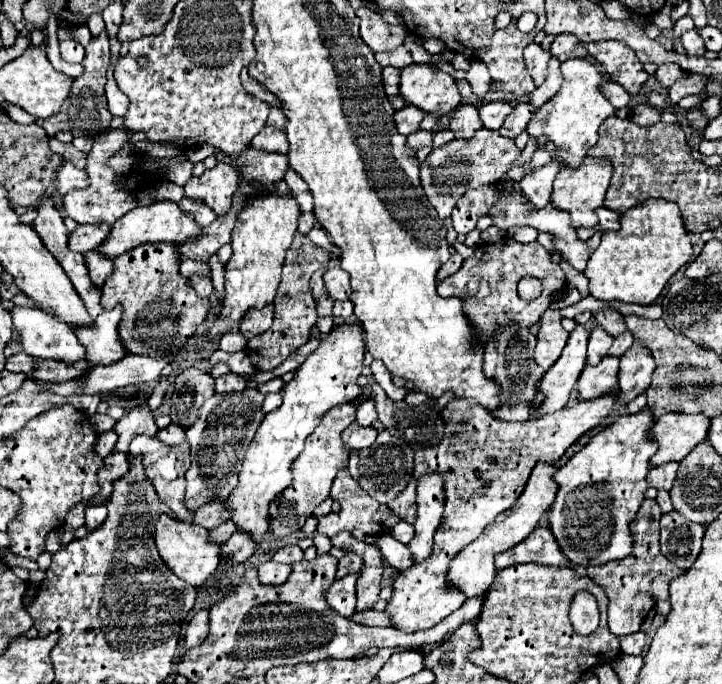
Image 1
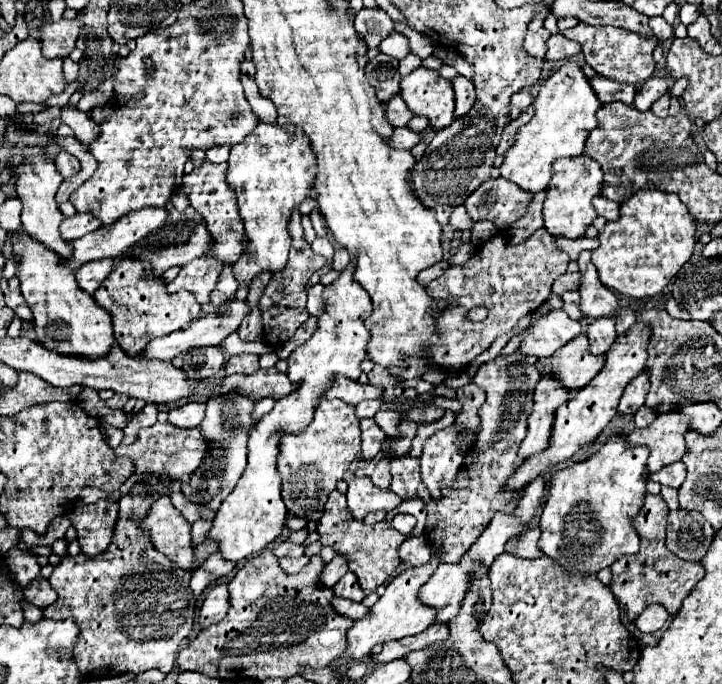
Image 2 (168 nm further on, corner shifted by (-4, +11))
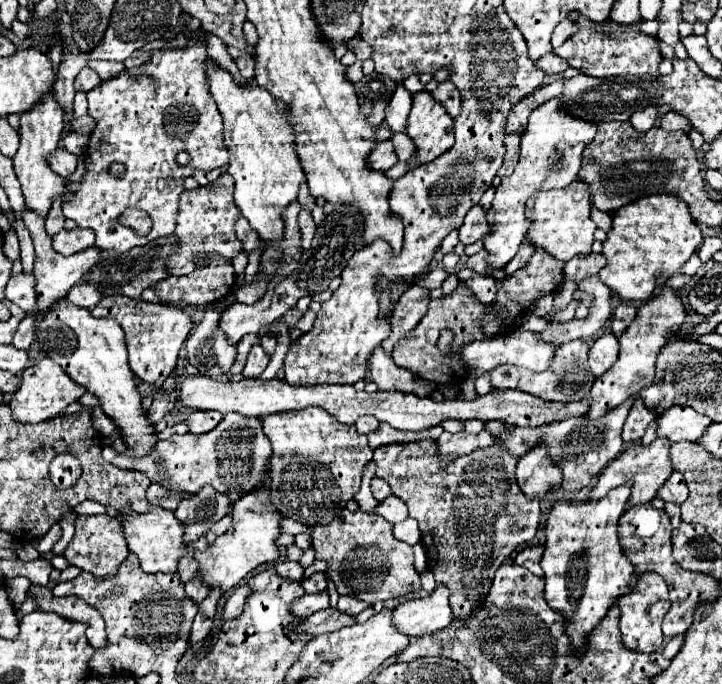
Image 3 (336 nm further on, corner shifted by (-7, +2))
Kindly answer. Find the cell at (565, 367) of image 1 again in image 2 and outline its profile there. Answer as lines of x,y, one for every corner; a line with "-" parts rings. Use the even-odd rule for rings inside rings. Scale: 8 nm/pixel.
543,375
541,381
535,387
535,405
533,413
529,415
529,427
527,437
523,439
519,447
519,455
533,455
545,449
549,443
549,429
553,423
553,413
557,407
561,407
565,401
569,401
571,391
553,375

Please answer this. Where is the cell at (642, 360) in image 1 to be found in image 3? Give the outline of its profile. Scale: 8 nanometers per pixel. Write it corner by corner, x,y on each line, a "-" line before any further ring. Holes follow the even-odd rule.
640,400
634,402
626,422
624,422
624,430
622,430
622,440
624,442
636,442
644,436
646,428
650,422
656,420
656,414
652,414

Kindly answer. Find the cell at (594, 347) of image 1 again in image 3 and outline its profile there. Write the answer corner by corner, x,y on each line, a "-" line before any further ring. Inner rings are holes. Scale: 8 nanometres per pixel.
614,334
600,336
592,344
590,358
588,358
588,364
590,364
590,370
592,370
594,378
600,378
606,370
610,370
612,364
616,362
616,358
618,358
618,342
616,342
616,336

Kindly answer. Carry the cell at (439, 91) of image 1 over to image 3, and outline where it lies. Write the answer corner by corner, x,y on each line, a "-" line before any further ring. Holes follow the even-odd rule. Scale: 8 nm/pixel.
418,92
406,122
406,134
416,146
418,162
428,164
454,146
454,120
438,102
432,102
430,92

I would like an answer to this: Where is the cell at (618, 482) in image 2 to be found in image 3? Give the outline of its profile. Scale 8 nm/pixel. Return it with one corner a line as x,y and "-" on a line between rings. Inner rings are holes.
632,486
610,490
598,502
558,502
546,522
546,550
542,570
546,578
546,600
564,618
564,630
574,654
582,654
586,638
606,618
620,596
634,590
638,574
618,542
618,520
624,512

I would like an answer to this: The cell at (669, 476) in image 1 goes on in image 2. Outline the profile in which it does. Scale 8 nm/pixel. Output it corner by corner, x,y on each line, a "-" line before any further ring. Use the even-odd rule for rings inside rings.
675,461
673,465
665,465
657,473
649,475
649,479
657,481
661,485
669,485
669,487
677,489
685,479
685,463
683,461

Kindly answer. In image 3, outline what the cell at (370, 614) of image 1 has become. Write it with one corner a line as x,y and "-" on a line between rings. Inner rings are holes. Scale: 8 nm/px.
320,610
312,616
308,616
298,628
296,634
310,634
310,636
320,636
320,634
328,634
328,632
336,632
344,626
352,626
356,624
354,616
348,614
340,614
340,610

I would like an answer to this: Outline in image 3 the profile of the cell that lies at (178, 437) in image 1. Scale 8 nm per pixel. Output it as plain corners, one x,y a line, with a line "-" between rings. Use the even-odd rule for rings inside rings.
190,412
188,414
188,428
192,434
206,434
210,430
214,430
214,426
222,420
222,414
216,412

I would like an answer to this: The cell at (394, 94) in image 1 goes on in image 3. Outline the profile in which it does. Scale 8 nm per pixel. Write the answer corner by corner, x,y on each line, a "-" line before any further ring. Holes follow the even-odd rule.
370,74
356,82
358,104
370,126
380,126
384,122
384,110
392,98
392,90
396,90
396,82
382,74

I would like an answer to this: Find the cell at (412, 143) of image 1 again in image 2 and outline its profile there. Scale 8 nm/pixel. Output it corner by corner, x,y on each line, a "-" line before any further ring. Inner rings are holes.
399,127
395,129
393,137
389,139
389,145
393,145
395,149
411,149
421,141
421,133
413,131
409,127

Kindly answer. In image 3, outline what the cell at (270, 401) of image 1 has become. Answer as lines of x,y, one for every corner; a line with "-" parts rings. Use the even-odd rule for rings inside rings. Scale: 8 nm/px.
226,414
224,420
206,434
184,434
160,440
150,456
130,458
118,454
112,464
126,470
143,472
152,483
160,483
171,490
186,490
190,494
200,492
206,484
214,486
220,494
226,494
230,502
236,502
244,494
260,488
268,480
272,446
262,432
260,418
244,418
242,414

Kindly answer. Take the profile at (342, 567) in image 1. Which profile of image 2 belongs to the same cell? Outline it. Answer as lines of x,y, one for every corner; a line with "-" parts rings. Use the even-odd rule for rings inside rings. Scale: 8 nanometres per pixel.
335,553
335,557
325,565
325,569
323,569
323,573
321,573
321,585
333,587
333,585
337,583
337,579
339,579
347,569
349,569
349,567
347,567
345,557
339,555
339,553

